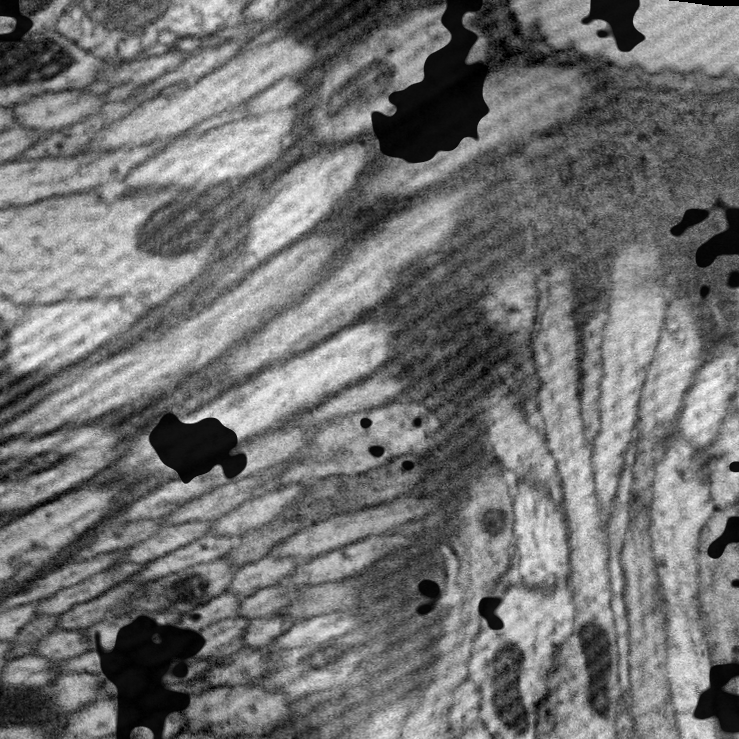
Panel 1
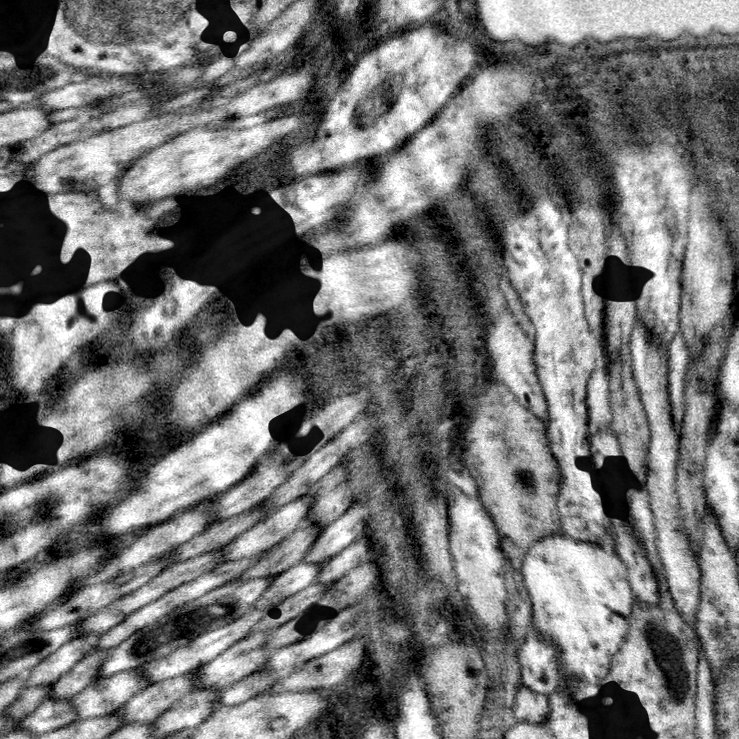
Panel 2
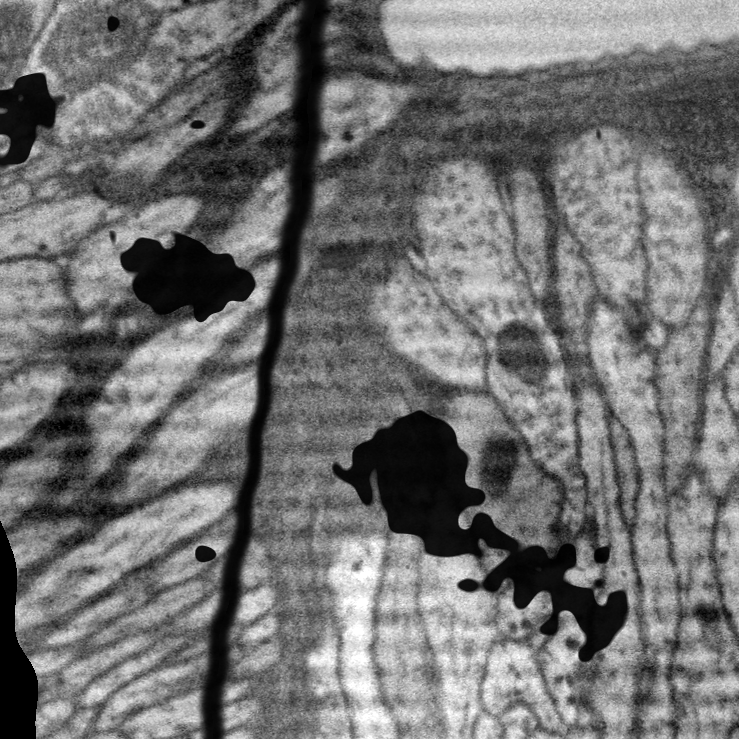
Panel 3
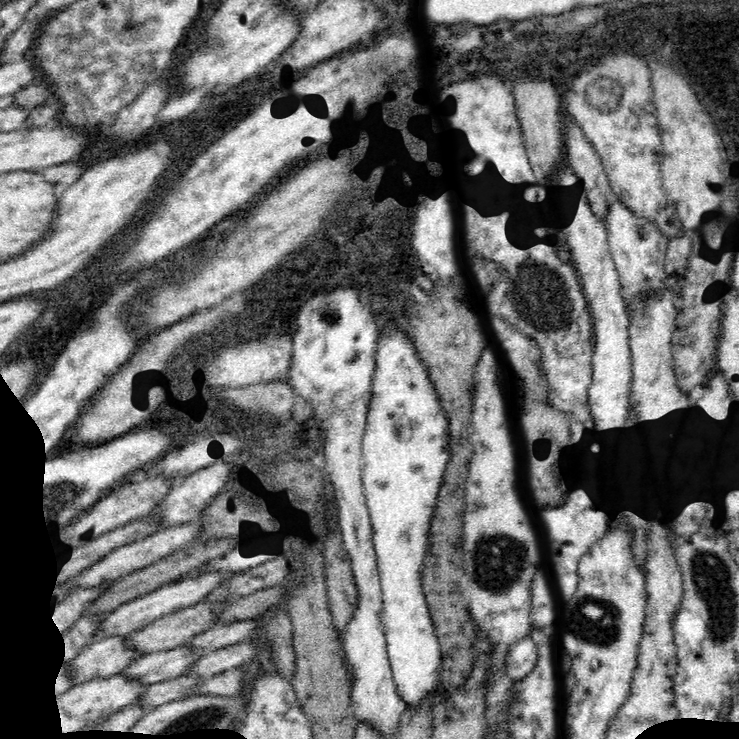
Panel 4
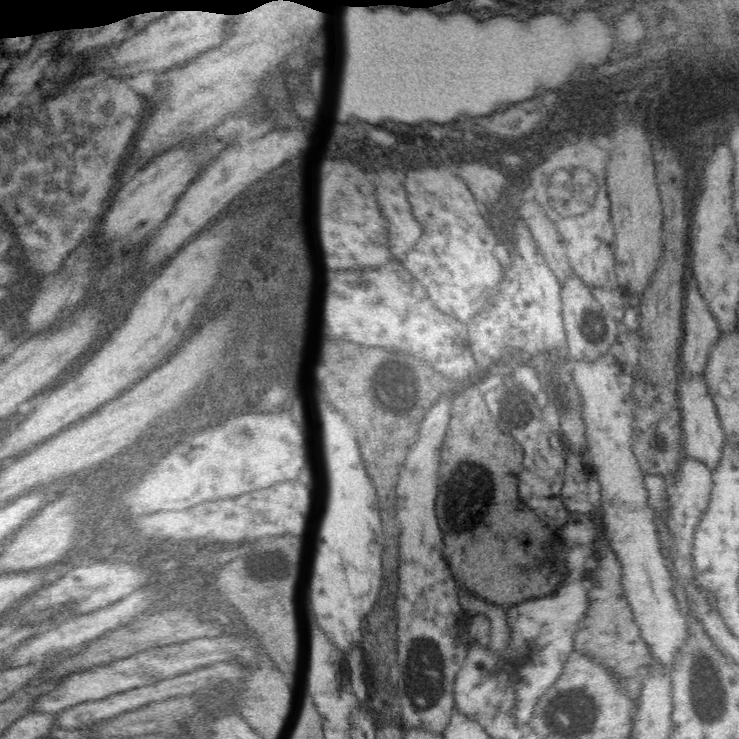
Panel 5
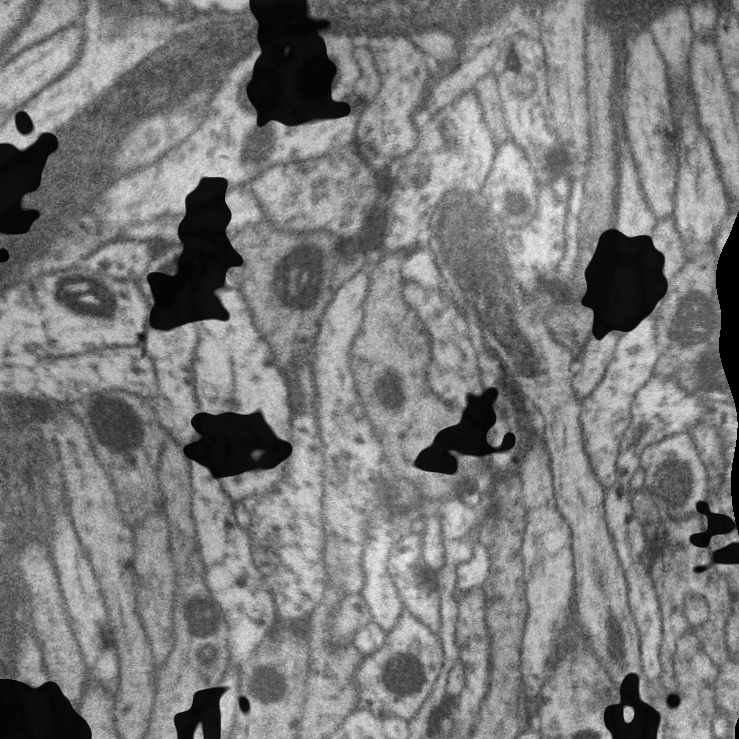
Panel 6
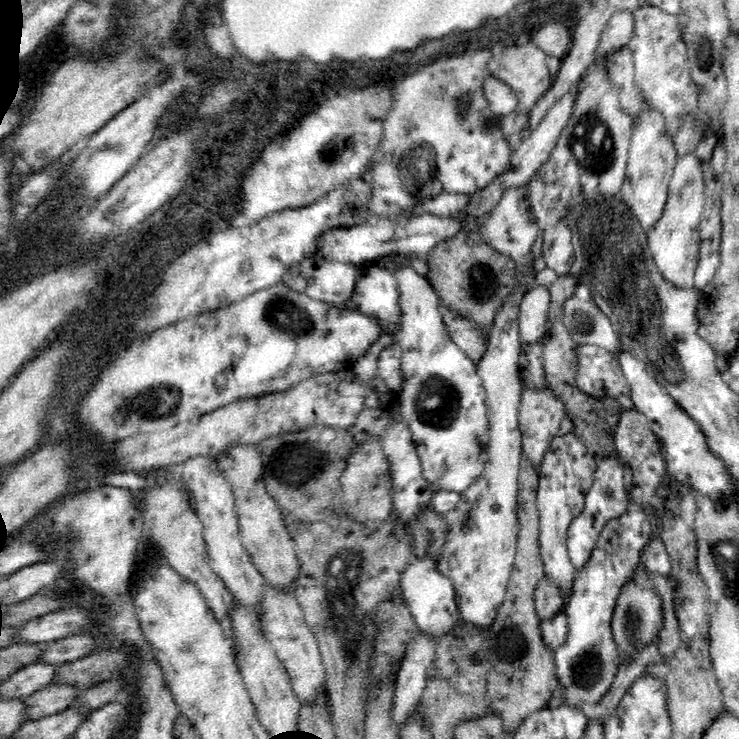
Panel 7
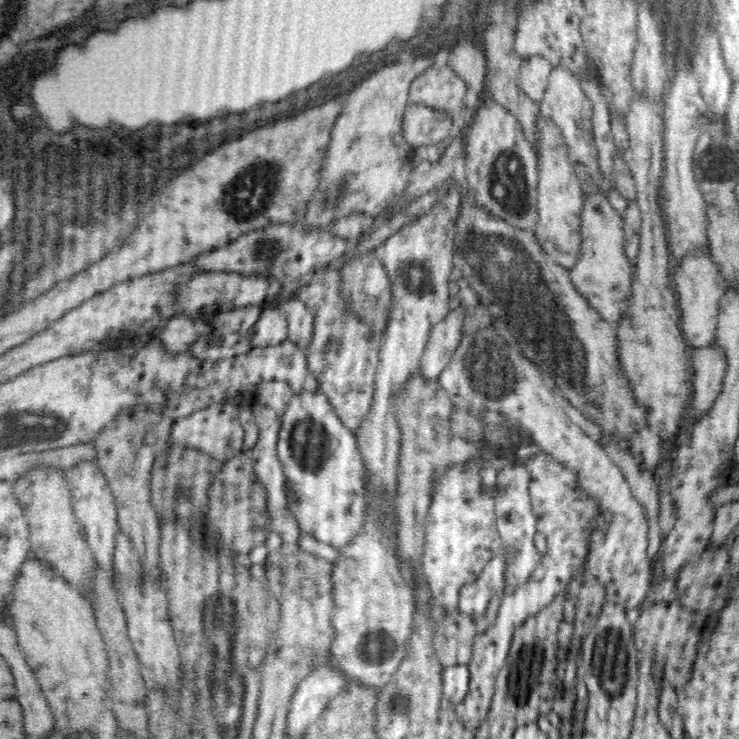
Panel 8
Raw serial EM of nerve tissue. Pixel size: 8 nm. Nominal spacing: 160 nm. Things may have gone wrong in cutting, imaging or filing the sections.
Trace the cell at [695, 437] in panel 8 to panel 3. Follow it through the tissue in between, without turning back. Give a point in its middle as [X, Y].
[736, 542]

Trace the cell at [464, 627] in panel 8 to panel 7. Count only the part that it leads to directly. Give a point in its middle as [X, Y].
[549, 598]

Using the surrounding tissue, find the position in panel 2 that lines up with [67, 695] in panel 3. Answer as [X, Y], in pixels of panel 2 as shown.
[40, 659]

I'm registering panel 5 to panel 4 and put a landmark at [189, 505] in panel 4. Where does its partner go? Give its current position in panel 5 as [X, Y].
[169, 603]

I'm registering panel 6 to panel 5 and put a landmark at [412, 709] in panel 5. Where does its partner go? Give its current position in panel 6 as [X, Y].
[331, 588]

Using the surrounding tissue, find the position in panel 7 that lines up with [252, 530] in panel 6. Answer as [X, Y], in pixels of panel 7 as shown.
[452, 533]

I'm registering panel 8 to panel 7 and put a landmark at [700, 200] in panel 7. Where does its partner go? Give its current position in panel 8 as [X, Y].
[625, 266]

